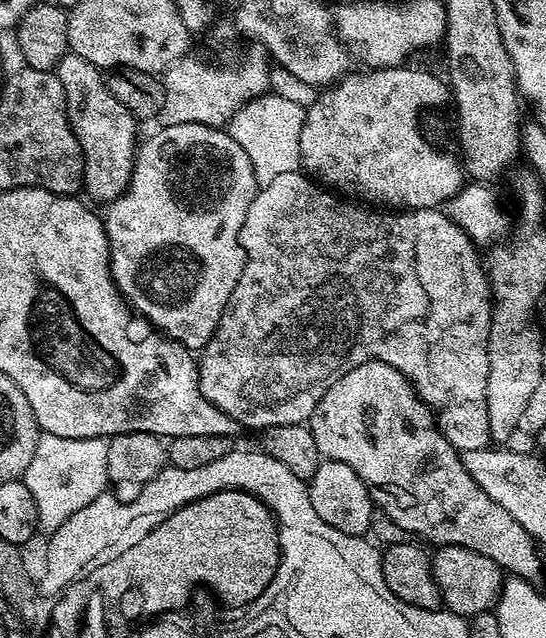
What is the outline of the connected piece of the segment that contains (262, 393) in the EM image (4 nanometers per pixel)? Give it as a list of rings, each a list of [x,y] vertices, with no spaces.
[[[292,171],[291,173],[283,173],[279,177],[275,177],[275,181],[264,184],[264,186],[258,190],[257,196],[251,201],[251,209],[247,209],[247,217],[243,217],[241,248],[245,254],[243,273],[231,293],[229,303],[226,305],[224,313],[221,315],[217,331],[213,334],[213,338],[210,339],[209,344],[200,352],[199,362],[197,364],[197,380],[199,381],[201,395],[215,409],[219,409],[224,415],[231,417],[242,428],[257,427],[256,429],[264,429],[266,427],[274,427],[275,425],[305,423],[311,417],[311,413],[315,409],[317,402],[323,397],[323,393],[327,393],[327,389],[331,389],[331,385],[335,385],[335,381],[339,381],[339,377],[343,377],[343,373],[347,373],[351,369],[355,369],[364,363],[369,363],[372,359],[378,359],[387,365],[391,365],[395,369],[399,369],[399,373],[403,373],[403,377],[409,380],[409,384],[412,385],[414,391],[417,392],[417,396],[419,396],[429,407],[430,411],[433,412],[437,421],[437,428],[441,431],[441,435],[458,453],[470,451],[471,449],[483,449],[484,447],[490,446],[491,440],[489,438],[489,426],[487,425],[487,369],[489,368],[489,326],[493,320],[493,305],[489,294],[489,276],[486,268],[483,266],[482,260],[481,263],[477,260],[478,248],[475,246],[473,240],[467,237],[467,233],[463,228],[455,225],[455,221],[450,219],[444,210],[406,211],[401,209],[396,213],[386,213],[381,209],[370,209],[368,206],[358,205],[353,201],[346,201],[340,194],[326,189],[320,182],[310,178],[308,174],[302,173],[301,171]]]

